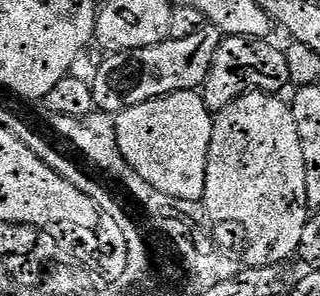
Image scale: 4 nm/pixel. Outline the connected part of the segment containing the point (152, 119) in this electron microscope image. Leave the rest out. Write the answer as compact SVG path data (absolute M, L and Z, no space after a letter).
M177 91L159 99L144 101L144 105L127 107L116 116L120 153L131 169L140 173L140 177L144 177L144 181L148 181L148 185L152 185L161 195L184 201L205 200L206 170L210 160L210 146L214 144L214 121L212 108L198 91Z

